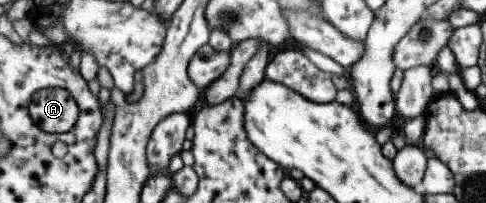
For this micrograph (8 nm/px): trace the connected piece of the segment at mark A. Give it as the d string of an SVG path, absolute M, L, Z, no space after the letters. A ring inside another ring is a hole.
M40 89L33 94L26 111L38 129L50 134L69 132L79 114L75 100L64 89Z

